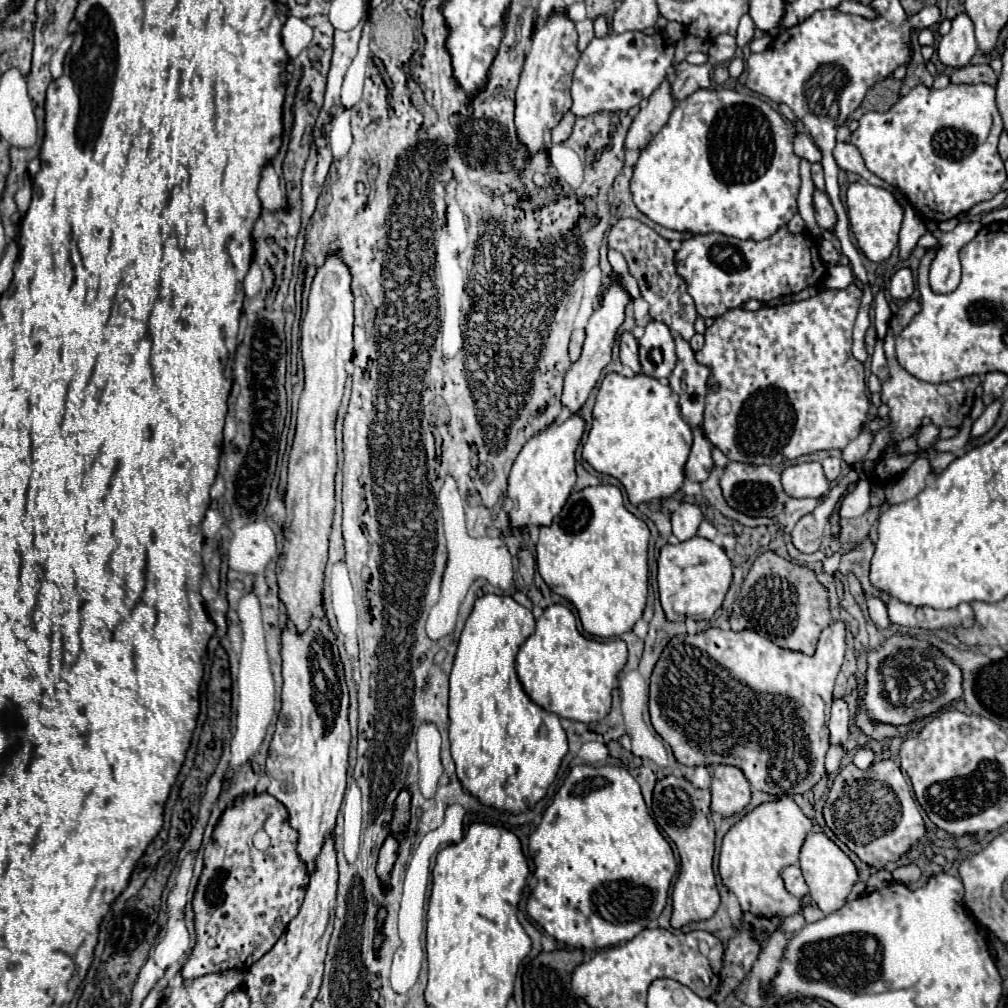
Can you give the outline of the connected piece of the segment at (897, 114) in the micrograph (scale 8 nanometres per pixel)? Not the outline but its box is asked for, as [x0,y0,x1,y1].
[851,84,1007,222]

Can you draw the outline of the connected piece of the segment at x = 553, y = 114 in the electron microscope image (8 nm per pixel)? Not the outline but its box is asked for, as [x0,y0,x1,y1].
[515,12,579,154]

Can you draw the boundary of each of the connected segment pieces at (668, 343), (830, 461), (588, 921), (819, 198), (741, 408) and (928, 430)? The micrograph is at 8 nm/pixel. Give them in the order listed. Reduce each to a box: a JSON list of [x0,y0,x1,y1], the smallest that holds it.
[[639,322,675,378],[821,458,841,482],[527,766,677,950],[813,190,835,230],[695,284,869,466],[917,424,939,450]]

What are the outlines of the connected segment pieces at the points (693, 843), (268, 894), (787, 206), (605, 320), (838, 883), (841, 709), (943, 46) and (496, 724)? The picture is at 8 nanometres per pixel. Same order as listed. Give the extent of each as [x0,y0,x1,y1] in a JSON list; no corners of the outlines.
[[653,776,719,930],[183,794,309,978],[631,90,799,240],[561,274,631,414],[799,832,857,914],[829,698,849,744],[939,14,977,68],[449,594,569,814]]

